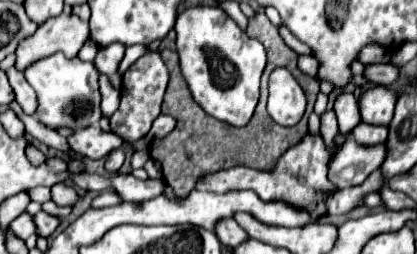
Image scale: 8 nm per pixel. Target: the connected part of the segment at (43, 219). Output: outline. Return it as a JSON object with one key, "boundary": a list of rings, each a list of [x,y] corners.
{"boundary":[[[38,212],[34,218],[36,218],[36,226],[40,226],[38,236],[50,236],[60,226],[60,218],[52,216],[48,212]]]}

